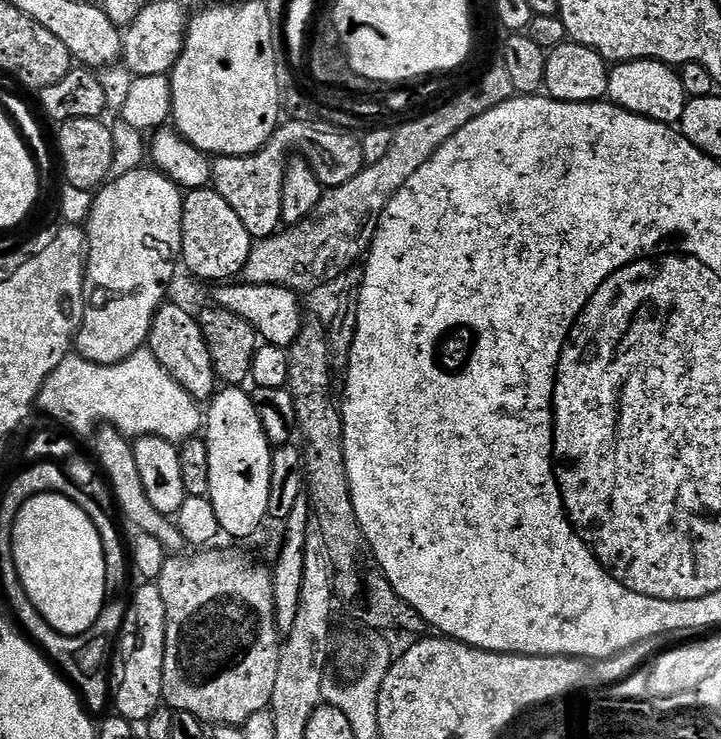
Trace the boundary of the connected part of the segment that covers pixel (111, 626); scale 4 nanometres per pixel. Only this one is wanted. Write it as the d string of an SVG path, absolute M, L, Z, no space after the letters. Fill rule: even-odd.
M115 598L107 601L104 615L90 630L80 636L67 636L50 626L41 616L40 611L28 612L32 620L19 620L18 628L27 636L49 661L62 673L65 680L80 693L82 703L89 713L97 714L110 704L110 657L114 652L114 645L120 635L120 625L124 623L126 611L125 601ZM36 632L48 632L48 636L36 636ZM44 640L52 640L52 644L44 644Z

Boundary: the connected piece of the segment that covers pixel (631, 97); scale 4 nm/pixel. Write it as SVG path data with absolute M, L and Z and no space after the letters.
M625 60L608 73L607 99L635 116L657 120L659 124L679 125L689 97L684 93L680 73L660 60Z

